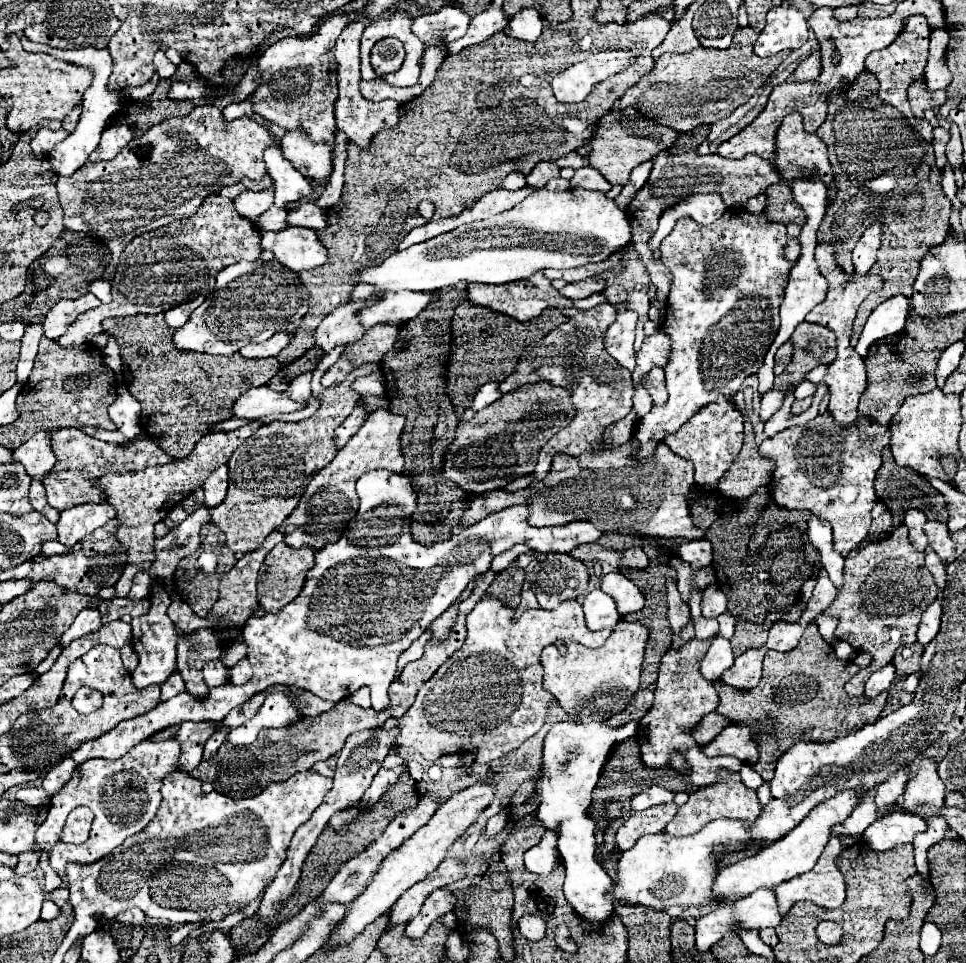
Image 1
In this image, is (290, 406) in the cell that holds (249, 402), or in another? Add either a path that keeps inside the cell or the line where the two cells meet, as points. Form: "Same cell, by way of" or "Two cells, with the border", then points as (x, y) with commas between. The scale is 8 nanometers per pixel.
Same cell, by way of (270, 404)

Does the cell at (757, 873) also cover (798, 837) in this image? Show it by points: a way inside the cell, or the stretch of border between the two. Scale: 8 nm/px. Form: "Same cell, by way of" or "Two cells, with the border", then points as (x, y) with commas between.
Same cell, by way of (780, 859)

